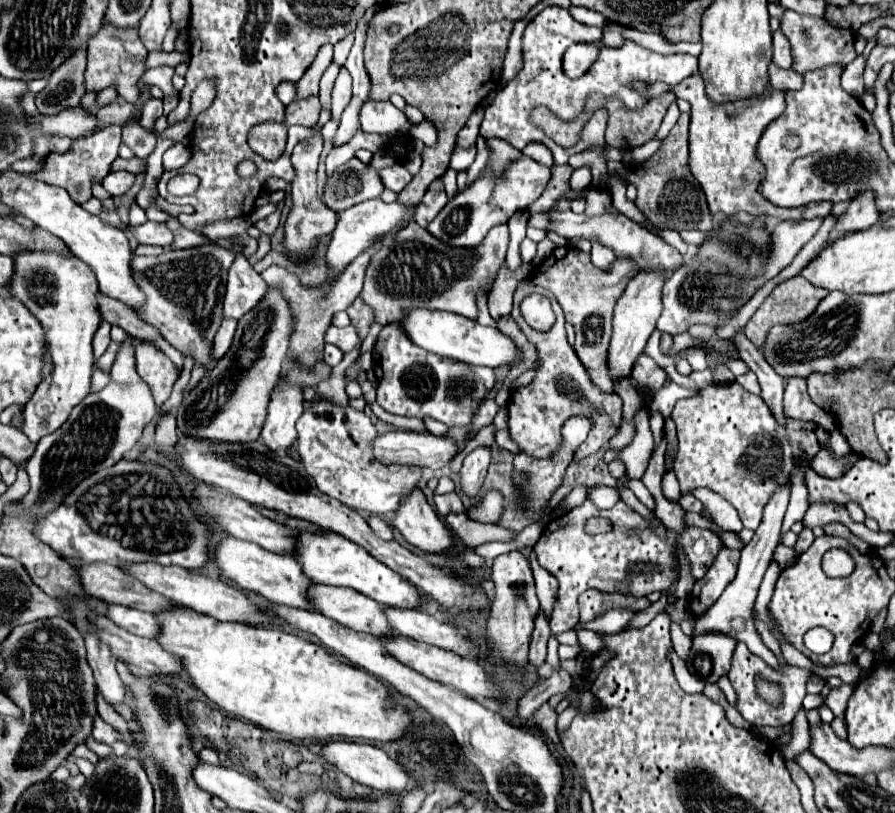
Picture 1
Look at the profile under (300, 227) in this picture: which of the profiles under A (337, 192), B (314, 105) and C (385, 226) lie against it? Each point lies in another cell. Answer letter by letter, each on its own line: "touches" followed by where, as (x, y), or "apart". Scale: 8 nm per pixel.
A: touches (326, 205)
B: touches (318, 117)
C: touches (336, 223)

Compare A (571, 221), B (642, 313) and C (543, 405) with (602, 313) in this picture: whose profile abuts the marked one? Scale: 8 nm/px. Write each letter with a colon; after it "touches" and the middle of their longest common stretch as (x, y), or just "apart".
A: touches (629, 260)
B: touches (611, 329)
C: touches (587, 374)

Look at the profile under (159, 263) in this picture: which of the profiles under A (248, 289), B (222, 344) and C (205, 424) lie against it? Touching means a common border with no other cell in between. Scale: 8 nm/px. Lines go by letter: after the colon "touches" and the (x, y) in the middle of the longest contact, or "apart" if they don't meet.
A: touches (226, 284)
B: touches (214, 338)
C: touches (213, 367)

